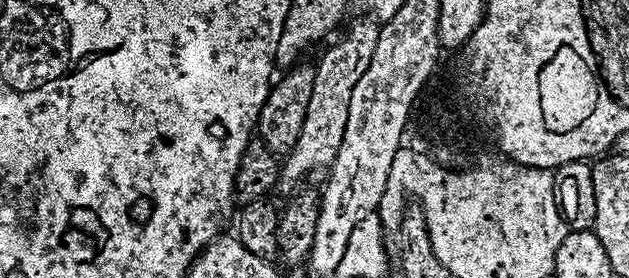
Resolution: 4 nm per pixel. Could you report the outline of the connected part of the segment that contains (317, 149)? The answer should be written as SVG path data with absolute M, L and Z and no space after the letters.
M360 17L356 19L344 31L344 36L333 47L324 51L320 60L315 60L314 89L310 93L310 105L306 105L306 121L302 121L302 131L298 133L298 139L292 150L286 156L286 162L292 167L324 167L331 168L332 162L338 157L338 149L342 145L342 137L346 129L346 117L350 113L350 93L354 93L354 85L366 73L370 65L370 57L374 57L374 45L378 45L378 33L380 27L371 18Z

